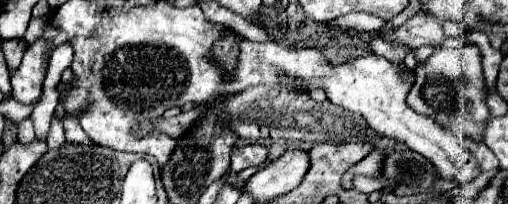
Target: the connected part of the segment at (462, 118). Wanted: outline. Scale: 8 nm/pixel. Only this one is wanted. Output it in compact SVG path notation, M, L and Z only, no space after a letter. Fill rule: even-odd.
M465 46L461 50L435 48L433 56L423 62L417 70L417 80L407 94L407 106L419 114L437 118L443 126L449 126L455 132L471 136L475 142L481 142L481 126L489 118L489 108L485 104L487 92L483 90L485 78L481 68L481 52L477 46Z

